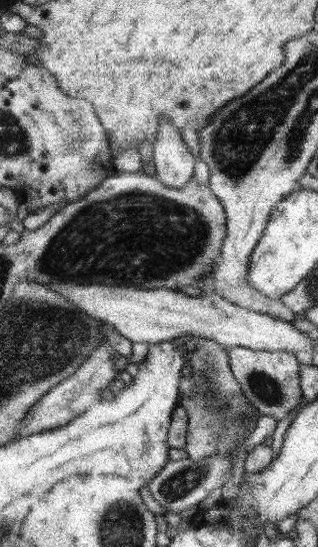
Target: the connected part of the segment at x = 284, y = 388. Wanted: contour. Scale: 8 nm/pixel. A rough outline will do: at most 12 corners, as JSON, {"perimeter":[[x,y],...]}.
{"perimeter":[[233,346],[246,396],[278,422],[301,399],[300,363],[288,351]]}

